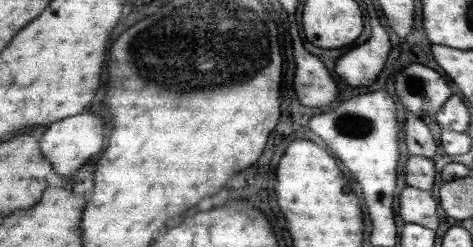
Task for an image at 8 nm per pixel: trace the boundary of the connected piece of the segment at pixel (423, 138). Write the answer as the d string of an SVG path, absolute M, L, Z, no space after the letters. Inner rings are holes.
M407 112L404 120L405 137L403 147L406 154L410 156L422 156L423 158L433 158L435 156L435 140L431 138L431 132L427 126L419 120L419 117Z

